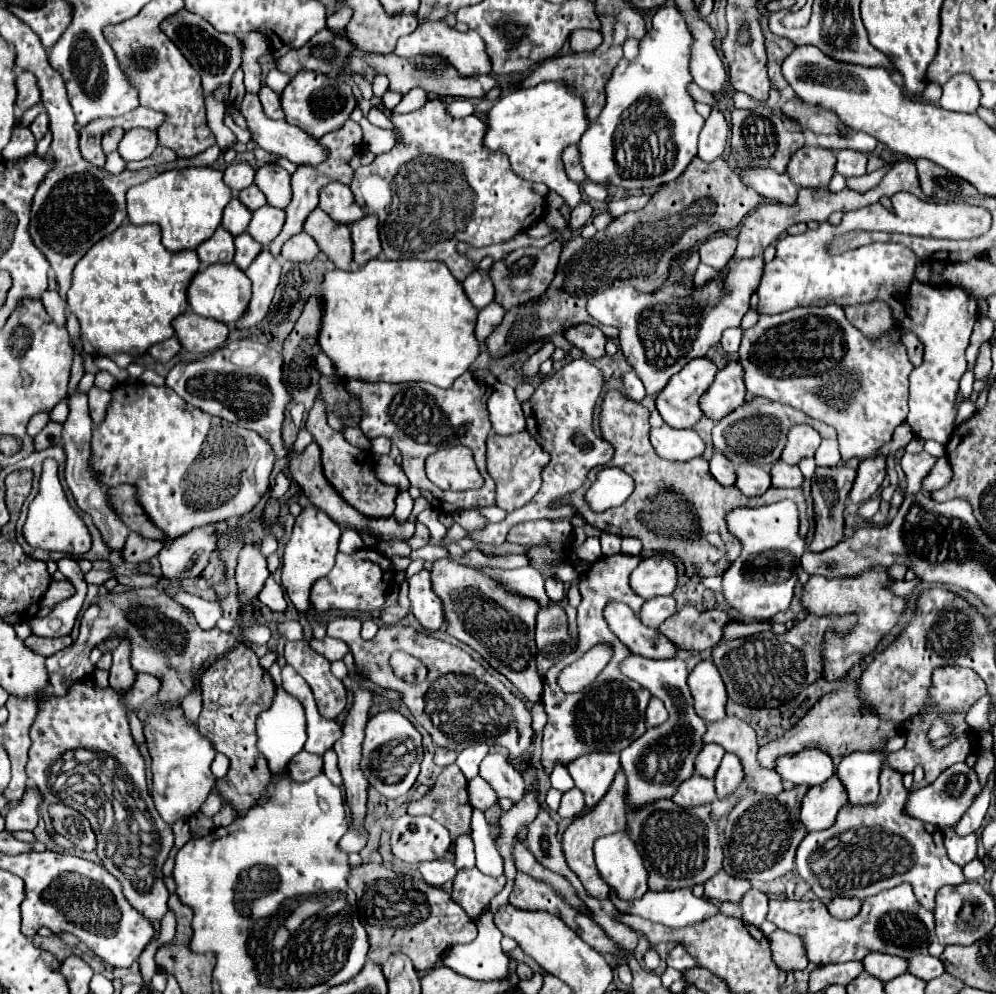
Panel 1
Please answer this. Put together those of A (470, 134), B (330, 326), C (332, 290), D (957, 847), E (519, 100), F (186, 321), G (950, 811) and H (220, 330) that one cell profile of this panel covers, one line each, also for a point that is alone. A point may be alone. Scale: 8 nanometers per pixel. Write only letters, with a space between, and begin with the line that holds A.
A
B C
D
E
F H
G

